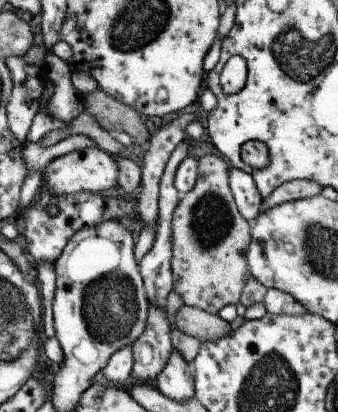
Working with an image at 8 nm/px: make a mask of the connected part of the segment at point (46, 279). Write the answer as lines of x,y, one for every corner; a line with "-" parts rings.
38,262
38,288
41,293
42,302
42,318
44,318
44,333
46,337
54,338
56,336
53,318
53,302
56,292
56,276
55,267
52,266
52,262

